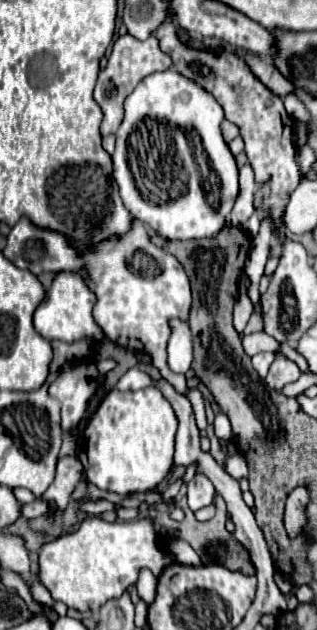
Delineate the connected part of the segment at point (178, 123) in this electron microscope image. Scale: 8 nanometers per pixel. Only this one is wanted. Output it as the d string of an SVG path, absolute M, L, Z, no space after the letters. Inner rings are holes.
M174 68L142 78L126 98L126 118L116 132L116 150L112 154L112 176L128 212L146 222L158 236L168 240L214 238L226 226L240 186L236 158L222 138L224 120L224 110L214 96Z

